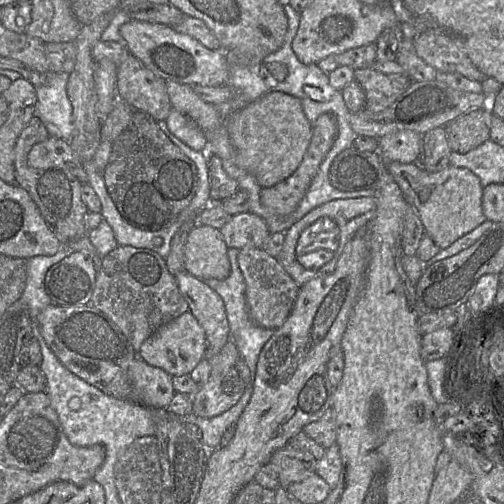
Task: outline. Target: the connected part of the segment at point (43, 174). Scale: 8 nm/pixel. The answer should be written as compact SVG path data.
M33 116L21 133L22 136L18 142L14 159L15 183L28 192L47 226L61 244L81 239L88 232L84 223L84 216L88 209L81 198L83 183L67 169L36 169L29 165L28 155L32 147L51 137L47 128L37 116Z

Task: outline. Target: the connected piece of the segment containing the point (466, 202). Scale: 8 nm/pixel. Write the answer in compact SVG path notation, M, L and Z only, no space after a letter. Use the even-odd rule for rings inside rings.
M398 161L386 163L386 169L417 212L425 232L440 249L450 246L486 220L482 209L484 188L479 177L469 169L448 165L438 172L428 172L420 163Z

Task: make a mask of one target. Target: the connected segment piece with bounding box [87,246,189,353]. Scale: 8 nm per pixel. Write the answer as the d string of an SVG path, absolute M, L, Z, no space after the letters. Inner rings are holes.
M118 246L100 262L89 303L107 315L122 331L135 351L160 326L187 312L189 307L166 265L166 259L146 248Z

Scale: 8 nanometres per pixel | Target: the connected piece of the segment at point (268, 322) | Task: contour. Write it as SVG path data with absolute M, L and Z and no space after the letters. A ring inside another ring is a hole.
M245 247L241 249L238 254L238 265L246 285L245 299L251 320L263 328L276 330L289 316L300 287L277 258L261 248Z

